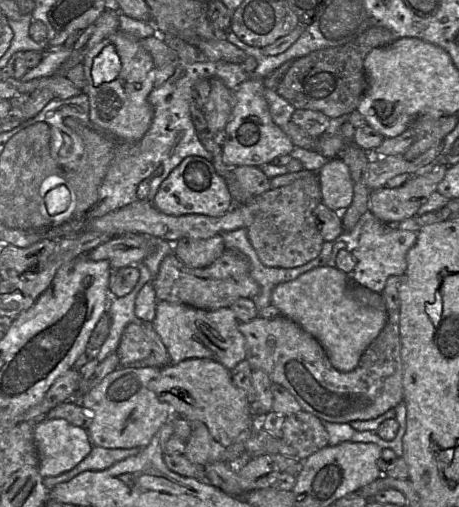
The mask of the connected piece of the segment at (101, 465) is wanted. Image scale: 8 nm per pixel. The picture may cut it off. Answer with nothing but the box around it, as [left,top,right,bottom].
[43,445,142,491]

